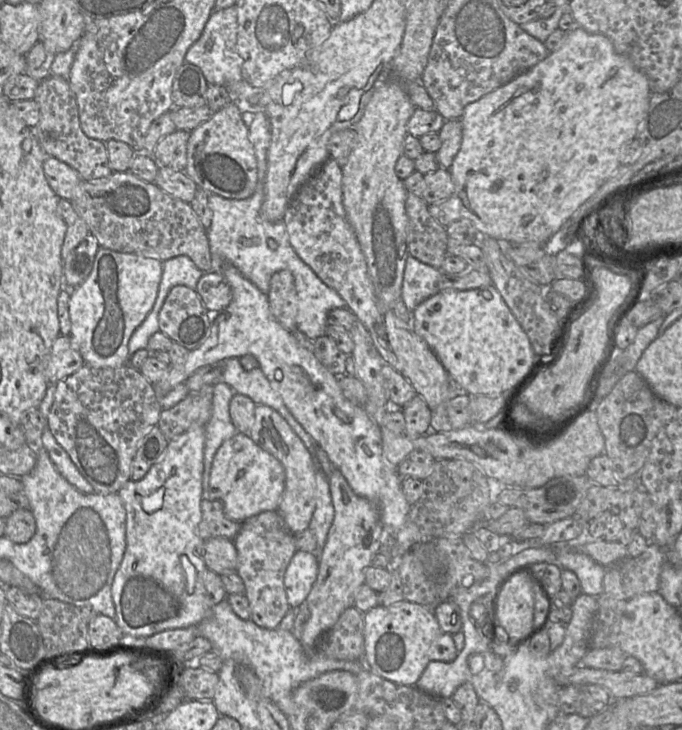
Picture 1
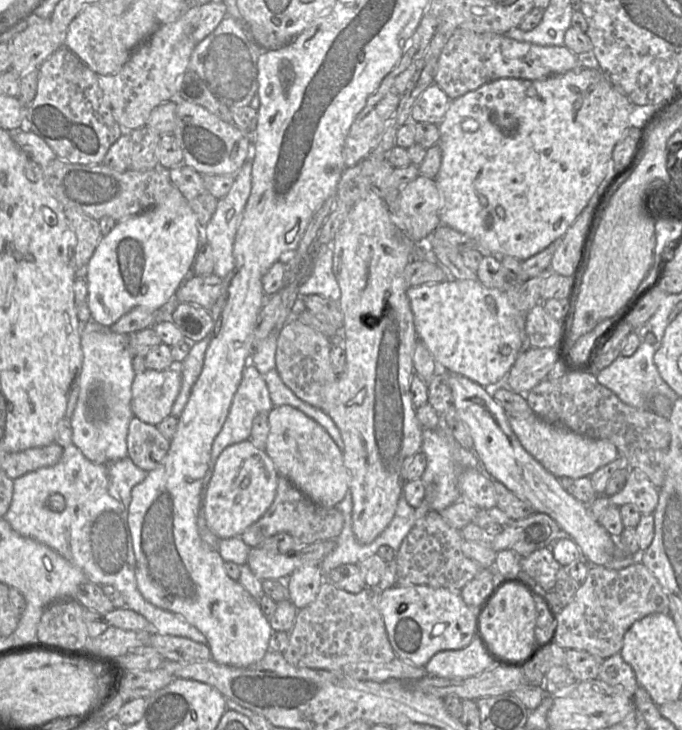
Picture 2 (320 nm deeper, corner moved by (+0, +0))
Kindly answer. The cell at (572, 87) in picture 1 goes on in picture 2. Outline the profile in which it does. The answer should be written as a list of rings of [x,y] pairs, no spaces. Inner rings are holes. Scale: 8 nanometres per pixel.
[[[580,67],[563,74],[544,79],[528,80],[500,78],[488,82],[479,88],[450,100],[446,113],[439,126],[441,165],[434,180],[441,194],[439,219],[441,224],[473,238],[486,253],[498,257],[510,256],[520,261],[543,251],[551,243],[561,238],[577,216],[586,207],[598,186],[610,173],[612,152],[623,138],[629,125],[632,102],[628,96],[618,91],[609,78],[599,68]]]

